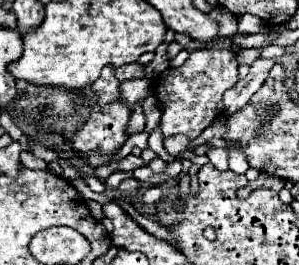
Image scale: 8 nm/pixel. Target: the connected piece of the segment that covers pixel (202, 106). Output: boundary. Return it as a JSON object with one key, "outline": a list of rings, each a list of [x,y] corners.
{"outline":[[[195,49],[181,67],[167,67],[153,79],[155,97],[161,107],[159,129],[163,137],[177,133],[197,139],[199,133],[223,111],[223,91],[237,83],[237,61],[229,49]]]}

